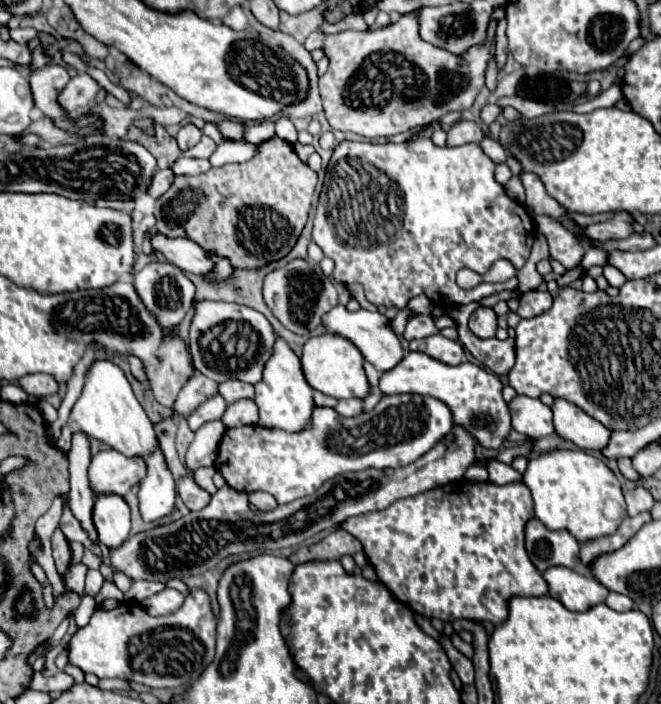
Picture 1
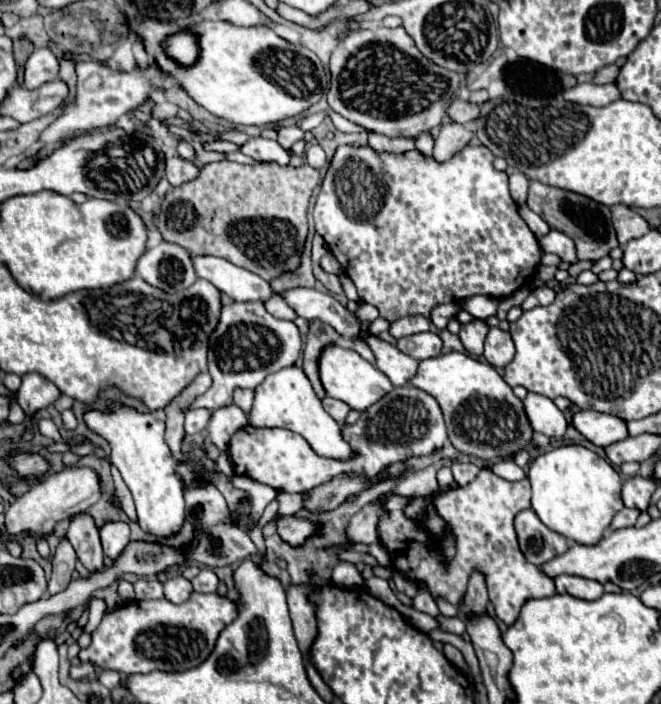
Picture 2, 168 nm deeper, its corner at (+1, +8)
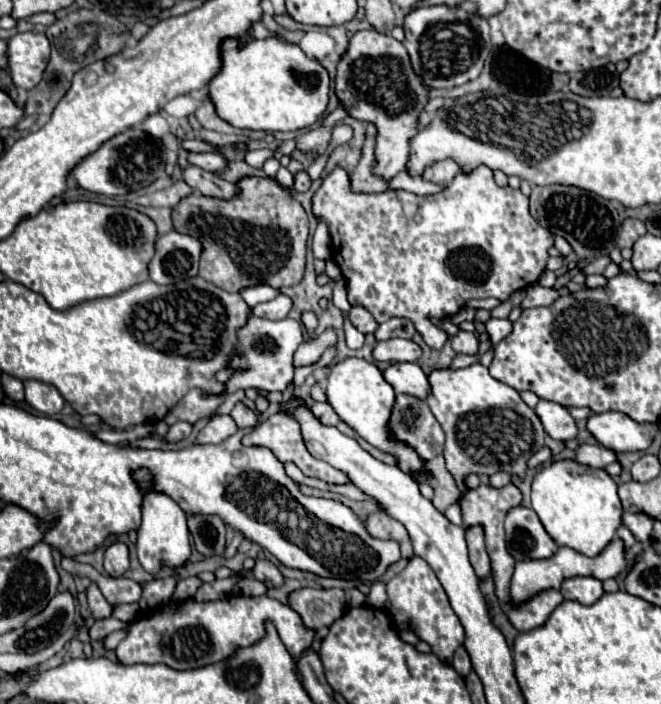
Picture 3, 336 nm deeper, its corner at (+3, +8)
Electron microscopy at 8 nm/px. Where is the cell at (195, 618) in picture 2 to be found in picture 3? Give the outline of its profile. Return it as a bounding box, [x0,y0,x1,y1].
[117,596,315,670]

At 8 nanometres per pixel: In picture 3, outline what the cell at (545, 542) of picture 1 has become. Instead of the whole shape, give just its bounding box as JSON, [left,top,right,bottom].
[505,506,559,560]

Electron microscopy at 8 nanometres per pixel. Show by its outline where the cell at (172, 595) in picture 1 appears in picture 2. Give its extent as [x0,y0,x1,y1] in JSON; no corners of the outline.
[165,576,191,604]

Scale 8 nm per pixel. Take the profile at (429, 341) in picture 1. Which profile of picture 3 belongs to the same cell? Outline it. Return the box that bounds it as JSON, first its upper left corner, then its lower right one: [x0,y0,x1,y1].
[373,338,421,362]

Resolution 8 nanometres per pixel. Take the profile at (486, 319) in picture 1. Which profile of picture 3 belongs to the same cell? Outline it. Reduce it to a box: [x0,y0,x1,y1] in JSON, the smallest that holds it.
[451,330,479,356]

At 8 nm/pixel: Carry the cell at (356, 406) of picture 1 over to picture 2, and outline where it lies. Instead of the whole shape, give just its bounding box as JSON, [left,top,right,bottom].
[323,396,351,422]

